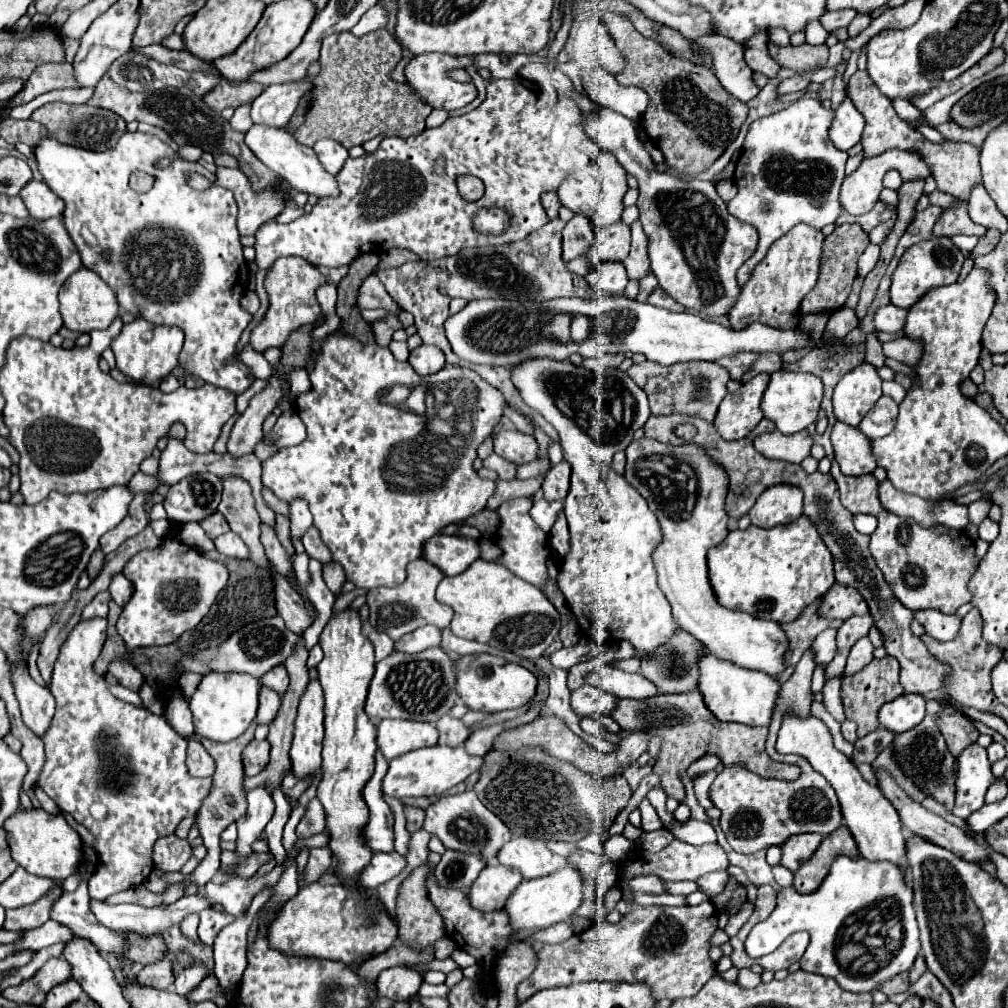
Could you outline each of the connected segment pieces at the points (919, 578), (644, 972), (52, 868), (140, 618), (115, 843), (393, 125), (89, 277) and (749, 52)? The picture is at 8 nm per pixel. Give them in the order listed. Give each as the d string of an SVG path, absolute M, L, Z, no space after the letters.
M832 462L830 474L840 488L842 504L852 510L852 514L864 512L878 518L878 528L870 536L870 554L876 560L876 566L882 570L886 582L894 590L896 598L906 608L934 608L950 614L950 610L960 608L972 598L966 584L976 570L976 560L974 542L966 532L948 528L920 528L916 522L912 522L912 518L900 518L884 510L884 506L880 506L880 498L876 498L878 482L872 474L844 476L836 462Z
M624 894L630 912L616 924L604 922L594 932L584 930L560 944L532 944L538 950L538 966L530 978L520 982L518 1000L524 1002L544 988L570 986L574 982L642 982L650 986L654 1000L678 1000L694 996L714 974L716 964L708 958L708 938L718 928L712 902L698 906L640 906Z
M18 808L8 822L2 826L8 832L8 846L12 860L20 864L26 872L52 878L52 880L66 880L70 874L74 874L76 866L82 860L82 842L78 832L64 820L60 814L48 814L42 808Z
M164 538L162 548L158 548L158 550L142 550L142 552L138 552L126 564L124 576L134 584L134 594L132 594L130 602L124 606L116 628L118 628L118 634L124 638L128 648L172 644L182 632L192 630L196 624L200 624L200 620L208 614L210 606L214 604L218 592L228 582L228 570L220 562L214 562L214 560L202 556L200 552L186 546L178 538Z
M106 618L80 620L60 648L50 680L50 692L56 698L56 714L48 734L42 738L46 762L38 782L62 810L72 814L74 820L94 836L94 848L100 858L96 872L90 876L90 898L94 900L104 900L110 894L142 884L154 870L154 842L174 834L182 818L194 816L212 786L212 780L196 780L188 774L184 764L188 742L172 730L164 716L156 716L142 706L138 708L114 698L108 692L104 678L92 670L106 640L106 626Z
M388 30L354 36L340 32L324 38L320 50L322 74L314 80L312 106L306 122L296 132L296 140L304 146L314 146L320 138L334 138L342 146L352 148L386 132L388 136L408 138L426 128L426 118L432 112L428 102L420 102L416 92L400 82L392 82L390 72L402 58L400 44Z
M80 268L76 274L72 274L64 282L64 286L60 290L60 314L62 314L64 326L70 330L76 330L76 332L92 332L96 328L104 330L116 318L118 302L116 302L112 288L108 284L104 284L96 272L92 272L88 268Z
M756 34L756 38L750 38L744 44L744 58L754 72L760 72L760 74L766 74L768 78L774 78L776 72L780 70L780 66L770 58L766 46L768 46L768 36Z

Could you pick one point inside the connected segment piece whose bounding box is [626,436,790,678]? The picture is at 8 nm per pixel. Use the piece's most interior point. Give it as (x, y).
(680, 560)

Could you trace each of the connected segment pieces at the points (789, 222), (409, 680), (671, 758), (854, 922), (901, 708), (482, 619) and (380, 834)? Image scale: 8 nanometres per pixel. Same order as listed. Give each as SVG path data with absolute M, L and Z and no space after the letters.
M802 96L788 108L750 124L742 156L734 170L738 194L728 202L728 212L754 226L760 234L756 252L738 268L736 278L740 286L744 286L754 266L766 256L770 244L784 236L790 228L796 224L808 224L820 230L822 226L836 222L842 210L838 192L848 152L836 150L828 138L832 118L834 112L826 110L820 100Z
M428 648L420 654L404 654L396 650L376 664L376 674L368 688L366 714L372 720L406 718L434 724L444 714L448 714L458 700L454 680L454 662L446 656L442 648Z
M700 692L656 694L656 696L644 698L644 700L624 698L618 702L618 708L612 712L612 718L620 724L622 730L646 732L646 734L662 738L662 748L660 748L660 754L656 758L652 772L660 776L660 786L664 788L664 792L678 802L684 802L684 798L686 798L684 782L682 782L680 774L684 774L694 760L698 760L706 754L716 754L722 760L722 764L742 762L752 772L760 774L762 778L770 776L770 778L782 780L784 770L798 770L798 766L774 762L766 754L766 750L764 750L764 742L766 742L766 734L768 734L766 728L750 728L744 724L720 722L704 706L704 698L700 698Z
M836 856L828 876L820 888L812 894L800 894L792 886L778 890L776 910L760 924L756 924L746 938L746 952L752 958L760 958L768 952L774 952L792 932L806 930L812 938L808 944L800 966L802 970L830 976L848 992L872 992L876 986L904 970L910 970L918 952L918 924L912 908L912 888L906 882L904 870L892 862L868 862L866 858L848 858Z
M902 694L896 700L884 704L878 712L880 726L894 734L914 728L924 718L924 696Z
M478 558L466 572L444 578L436 590L436 600L454 610L452 632L466 640L490 644L498 650L510 650L518 656L538 658L552 644L560 630L560 614L552 602L530 582L516 578L506 566Z
M376 752L376 774L370 778L363 790L363 797L369 807L368 826L364 834L368 844L376 852L394 852L394 816L382 794L382 778L386 774L388 760Z

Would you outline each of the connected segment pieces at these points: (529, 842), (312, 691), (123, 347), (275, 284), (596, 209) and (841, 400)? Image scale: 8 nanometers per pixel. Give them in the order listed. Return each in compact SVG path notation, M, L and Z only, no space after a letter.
M526 836L508 840L500 848L500 854L496 854L496 860L502 866L518 868L524 880L548 876L548 874L568 866L566 858L550 852L542 840L534 840L534 838L526 838Z
M310 680L304 694L300 696L296 720L294 720L294 740L292 740L292 772L298 778L310 776L320 768L320 750L324 738L324 696L318 680Z
M136 318L130 324L124 324L120 334L112 340L112 352L116 356L116 366L136 382L158 386L160 378L166 376L176 364L182 350L184 334L176 326L164 326L164 324L152 324L144 318Z
M288 256L276 260L264 280L264 288L268 292L270 306L268 306L268 312L264 314L262 322L252 330L250 344L258 352L264 352L268 346L280 346L290 336L292 330L296 330L308 322L314 322L320 314L320 306L316 302L314 292L324 282L326 282L324 274L304 258Z
M600 152L598 160L590 162L586 168L576 170L574 174L570 174L562 182L562 186L558 188L558 198L570 210L588 214L588 218L592 220L592 224L596 228L602 228L602 226L608 226L608 224L620 220L622 210L624 210L622 198L624 198L626 190L628 190L626 170L620 166L620 162L616 162L616 158L612 158L612 154Z
M868 362L842 376L834 390L834 414L840 422L858 426L866 412L882 396L882 380L878 370Z

